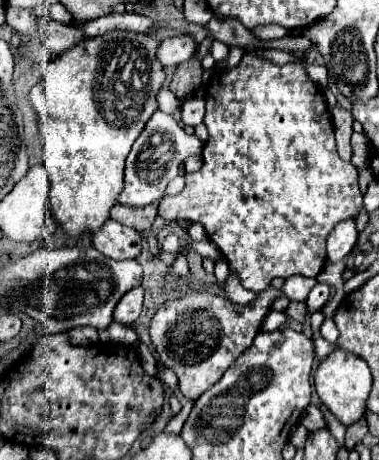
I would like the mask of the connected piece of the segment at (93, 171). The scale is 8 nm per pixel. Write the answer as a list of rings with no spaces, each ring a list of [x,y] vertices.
[[[113,31],[109,35],[87,39],[59,55],[59,59],[51,61],[45,67],[43,81],[29,93],[29,103],[39,115],[43,159],[51,177],[51,215],[69,237],[95,233],[99,227],[103,227],[103,223],[109,219],[109,209],[117,203],[123,191],[125,157],[129,155],[131,145],[143,131],[149,117],[157,111],[155,95],[163,87],[165,71],[155,53],[159,41],[165,37],[165,31],[157,35]]]

